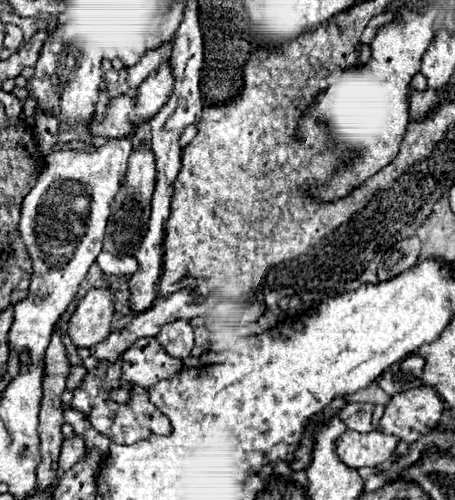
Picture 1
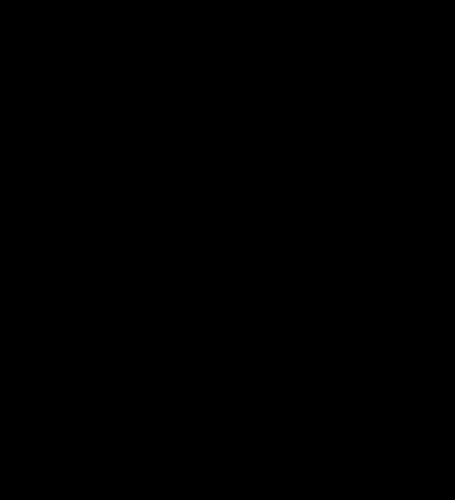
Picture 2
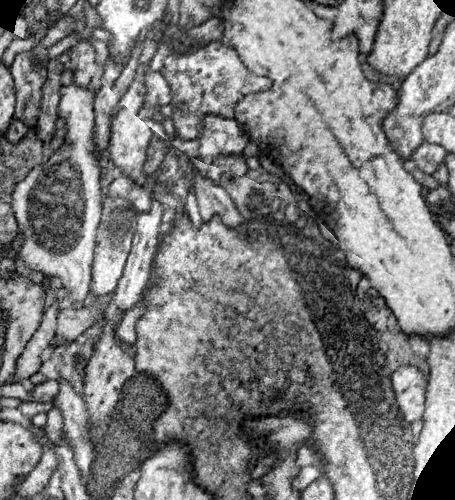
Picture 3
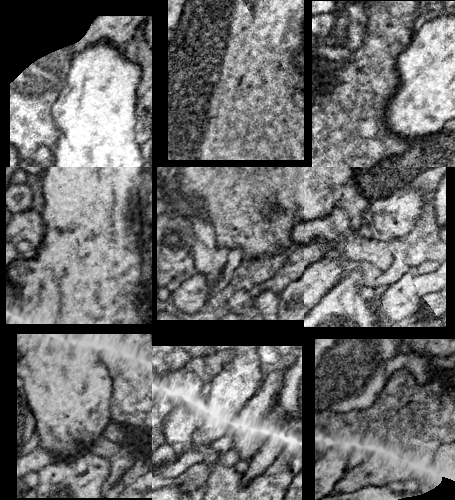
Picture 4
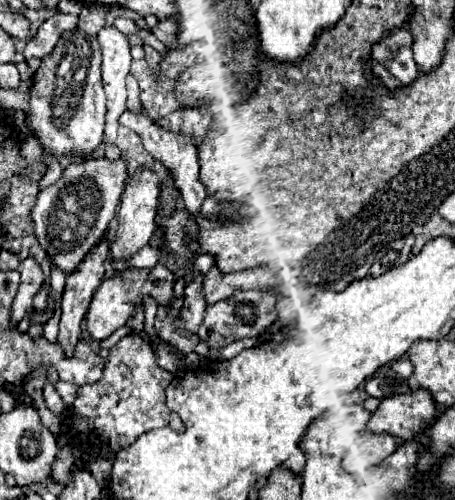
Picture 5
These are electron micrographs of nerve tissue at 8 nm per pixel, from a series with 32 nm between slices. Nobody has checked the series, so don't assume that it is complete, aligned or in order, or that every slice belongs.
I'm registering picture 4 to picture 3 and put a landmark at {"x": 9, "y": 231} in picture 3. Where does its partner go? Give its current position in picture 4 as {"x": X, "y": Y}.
{"x": 398, "y": 377}

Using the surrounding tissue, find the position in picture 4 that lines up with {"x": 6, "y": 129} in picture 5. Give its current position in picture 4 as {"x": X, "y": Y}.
{"x": 452, "y": 385}

